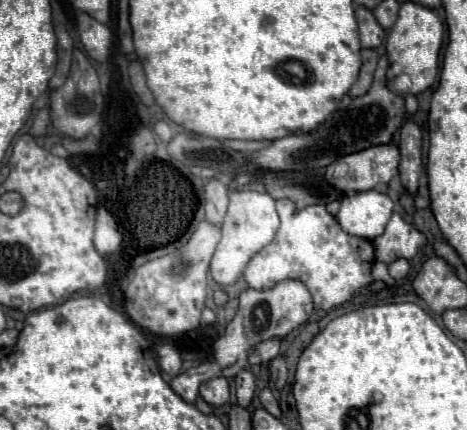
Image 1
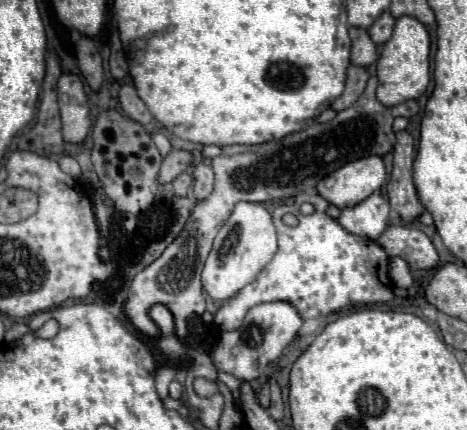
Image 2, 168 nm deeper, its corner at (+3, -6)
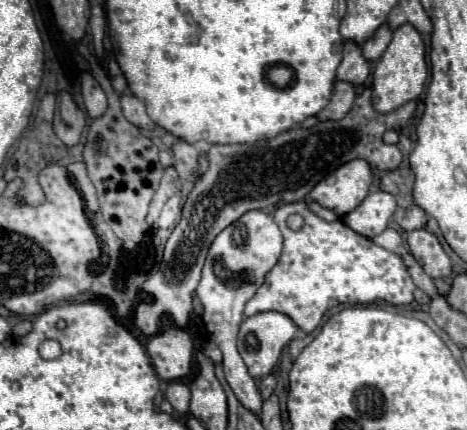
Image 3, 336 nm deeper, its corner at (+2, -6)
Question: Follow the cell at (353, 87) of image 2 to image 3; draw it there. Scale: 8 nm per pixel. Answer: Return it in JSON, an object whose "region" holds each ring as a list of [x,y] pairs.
{"region":[[[335,82],[333,96],[331,96],[327,108],[323,108],[317,114],[317,118],[321,122],[325,122],[325,120],[341,120],[349,112],[349,108],[353,106],[353,100],[355,100],[353,84],[349,84],[349,82]]]}

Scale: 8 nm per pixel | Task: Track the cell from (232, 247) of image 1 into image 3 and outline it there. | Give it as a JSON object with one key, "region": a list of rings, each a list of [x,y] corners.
{"region":[[[251,210],[227,226],[209,246],[207,260],[203,266],[203,274],[199,286],[195,290],[201,306],[203,306],[203,324],[211,334],[213,342],[223,352],[223,370],[229,386],[233,388],[239,402],[251,412],[261,410],[261,396],[255,388],[253,378],[247,372],[243,358],[237,352],[237,332],[245,318],[245,304],[253,298],[257,288],[265,282],[265,274],[277,264],[283,248],[283,236],[273,222],[273,218],[261,210]]]}

